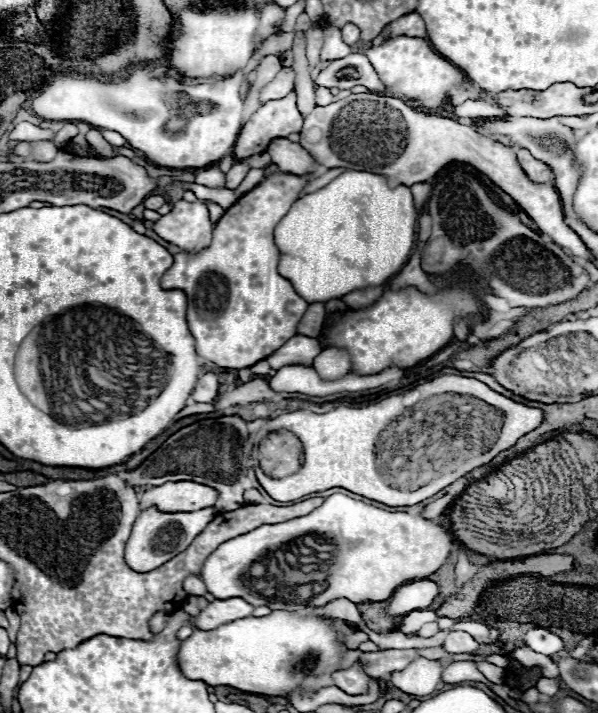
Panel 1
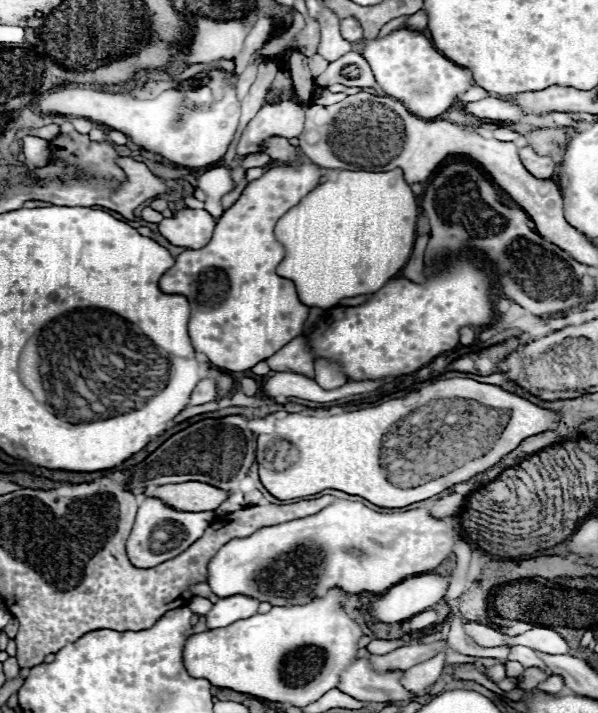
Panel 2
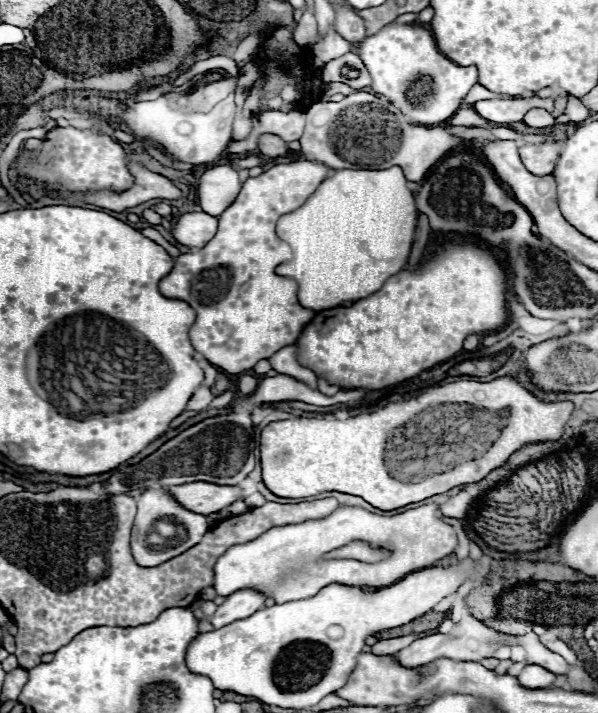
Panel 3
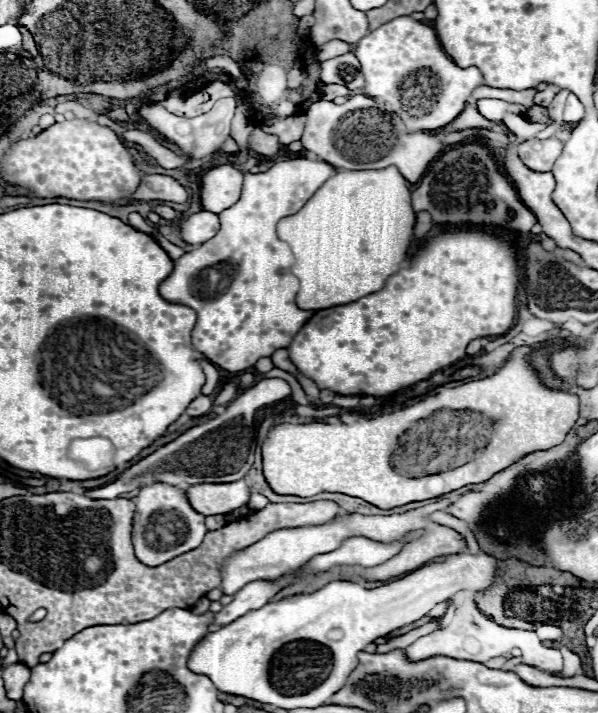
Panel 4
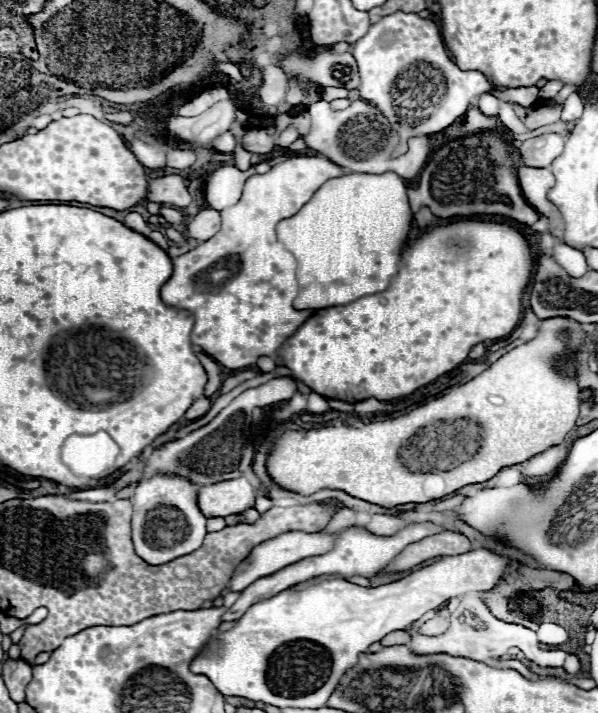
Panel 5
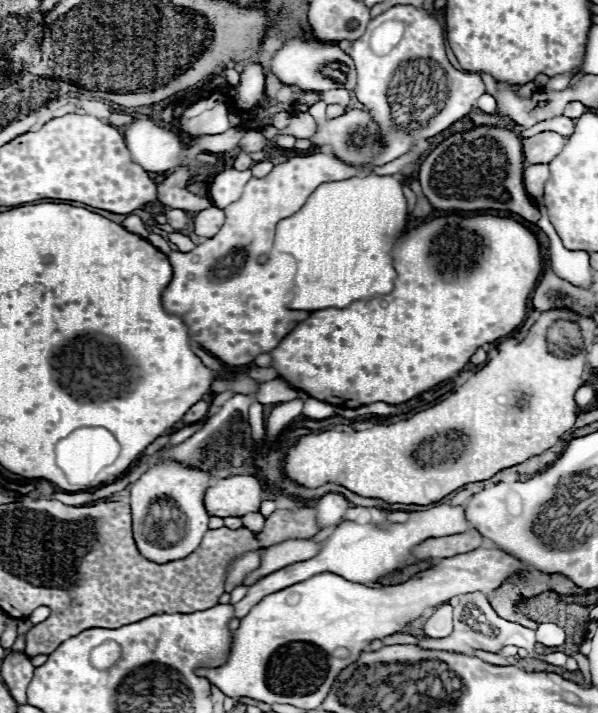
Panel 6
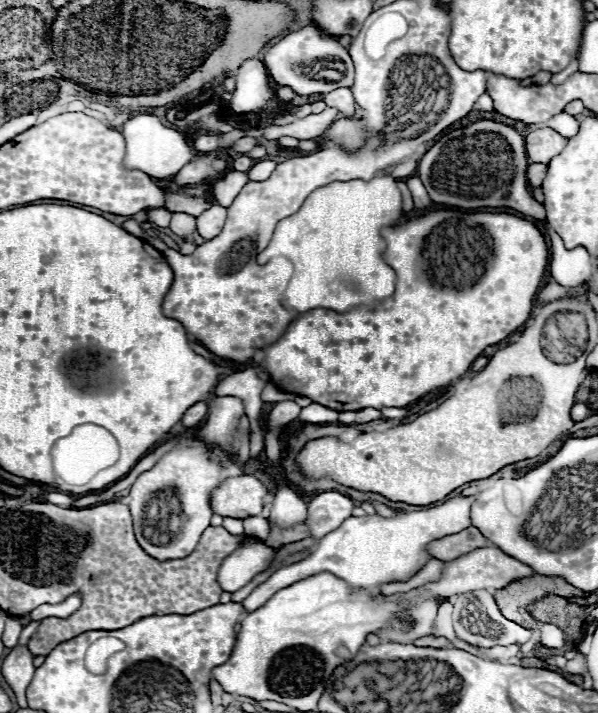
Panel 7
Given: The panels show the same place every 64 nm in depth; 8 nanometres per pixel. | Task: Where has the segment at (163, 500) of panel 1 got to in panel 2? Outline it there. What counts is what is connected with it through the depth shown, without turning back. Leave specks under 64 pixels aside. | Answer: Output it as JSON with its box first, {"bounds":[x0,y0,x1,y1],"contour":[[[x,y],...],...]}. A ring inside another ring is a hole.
{"bounds":[148,482,226,512],"contour":[[[182,482],[182,484],[164,484],[156,486],[148,496],[162,500],[166,506],[184,512],[206,512],[216,510],[222,500],[226,500],[226,492],[202,482]]]}

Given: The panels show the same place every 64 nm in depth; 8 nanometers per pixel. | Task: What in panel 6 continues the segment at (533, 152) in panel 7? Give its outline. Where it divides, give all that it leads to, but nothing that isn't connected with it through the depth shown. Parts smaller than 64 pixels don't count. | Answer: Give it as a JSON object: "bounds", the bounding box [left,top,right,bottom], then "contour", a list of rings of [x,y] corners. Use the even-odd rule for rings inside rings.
{"bounds":[522,132,566,164],"contour":[[[540,132],[532,138],[522,140],[522,152],[524,160],[528,164],[550,164],[558,152],[562,152],[566,144],[566,138],[556,134],[556,132]]]}

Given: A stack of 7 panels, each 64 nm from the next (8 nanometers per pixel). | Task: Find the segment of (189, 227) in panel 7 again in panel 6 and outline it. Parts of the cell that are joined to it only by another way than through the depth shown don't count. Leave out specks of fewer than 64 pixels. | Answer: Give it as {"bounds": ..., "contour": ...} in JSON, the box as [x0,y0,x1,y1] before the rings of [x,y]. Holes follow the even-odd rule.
{"bounds":[164,210,190,230],"contour":[[[164,210],[164,216],[174,230],[186,230],[190,226],[190,218],[184,210]]]}

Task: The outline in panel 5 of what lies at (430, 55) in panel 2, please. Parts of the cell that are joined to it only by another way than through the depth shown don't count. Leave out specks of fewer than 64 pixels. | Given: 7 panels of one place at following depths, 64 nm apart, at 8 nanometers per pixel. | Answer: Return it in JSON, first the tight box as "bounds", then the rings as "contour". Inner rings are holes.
{"bounds":[352,12,492,140],"contour":[[[414,12],[384,16],[352,46],[352,54],[360,68],[360,98],[374,104],[390,120],[390,126],[400,130],[402,140],[448,128],[466,114],[474,98],[492,88],[482,72],[460,70],[446,54],[438,24]],[[386,34],[392,34],[388,44],[384,44]]]}

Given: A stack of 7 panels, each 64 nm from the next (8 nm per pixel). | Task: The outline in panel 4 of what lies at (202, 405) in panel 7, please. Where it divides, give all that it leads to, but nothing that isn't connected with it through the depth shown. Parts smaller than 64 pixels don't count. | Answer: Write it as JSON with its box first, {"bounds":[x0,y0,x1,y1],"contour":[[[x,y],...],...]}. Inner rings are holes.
{"bounds":[186,394,212,416],"contour":[[[200,394],[198,398],[194,398],[190,402],[190,406],[186,408],[186,414],[190,414],[190,416],[202,416],[202,414],[210,412],[210,408],[212,408],[212,398],[206,396],[206,394]]]}

